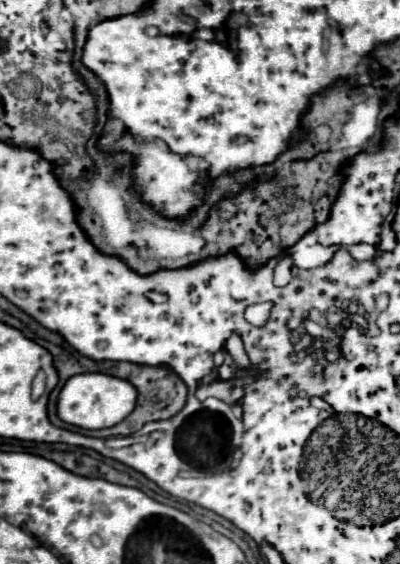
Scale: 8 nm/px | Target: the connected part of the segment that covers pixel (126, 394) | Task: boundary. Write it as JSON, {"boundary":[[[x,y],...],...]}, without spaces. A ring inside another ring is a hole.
{"boundary":[[[80,373],[68,379],[58,397],[58,417],[64,423],[82,429],[104,429],[124,421],[136,407],[138,391],[126,379],[118,379],[106,373]]]}

